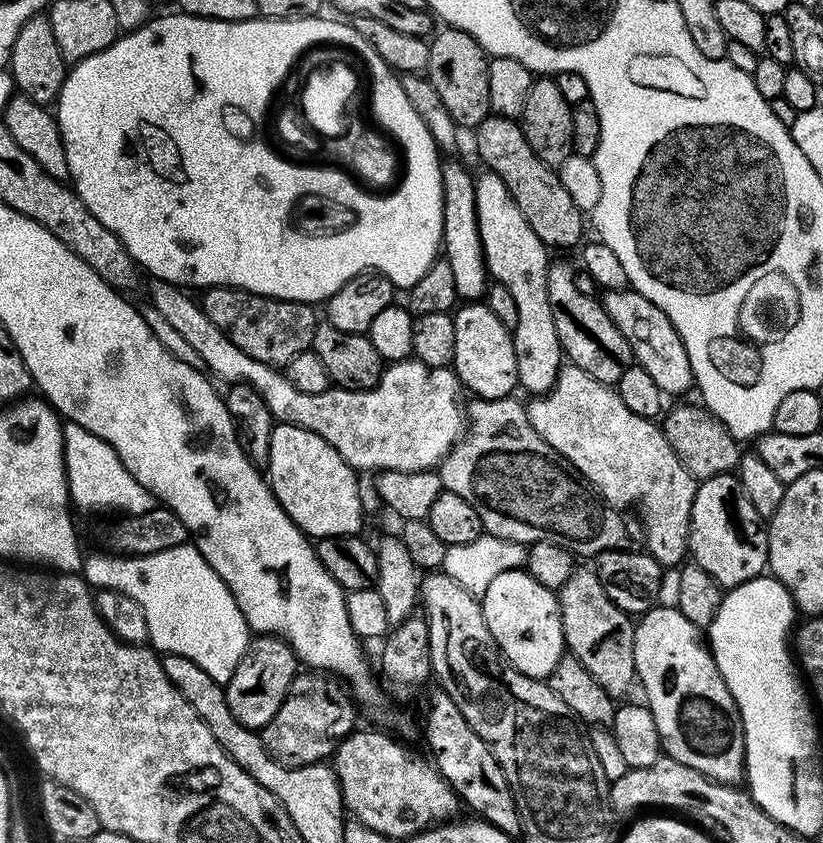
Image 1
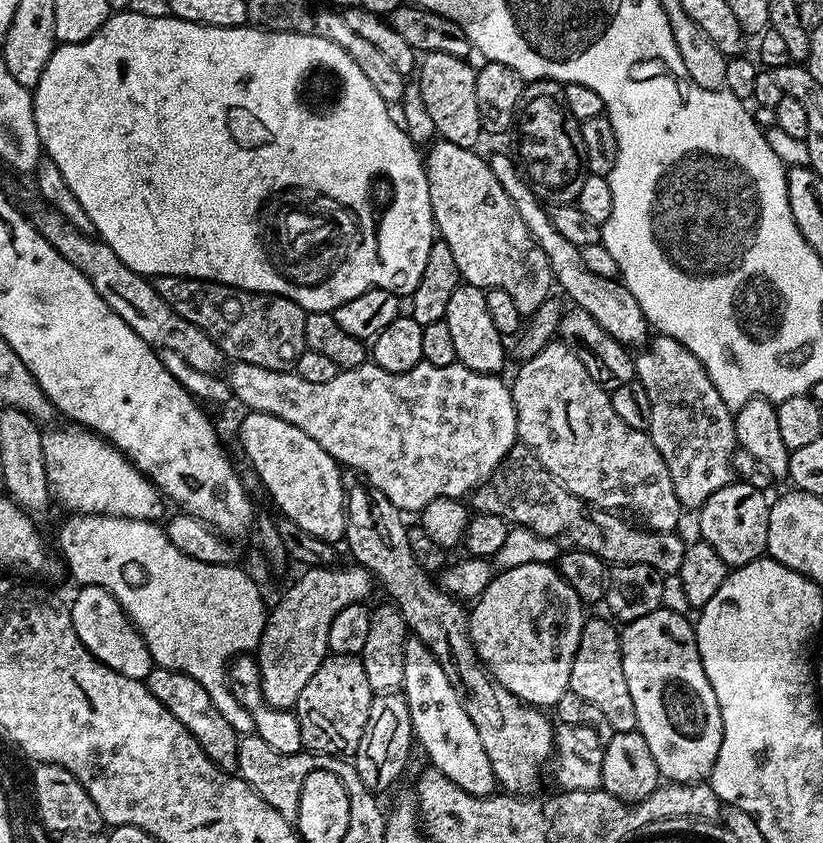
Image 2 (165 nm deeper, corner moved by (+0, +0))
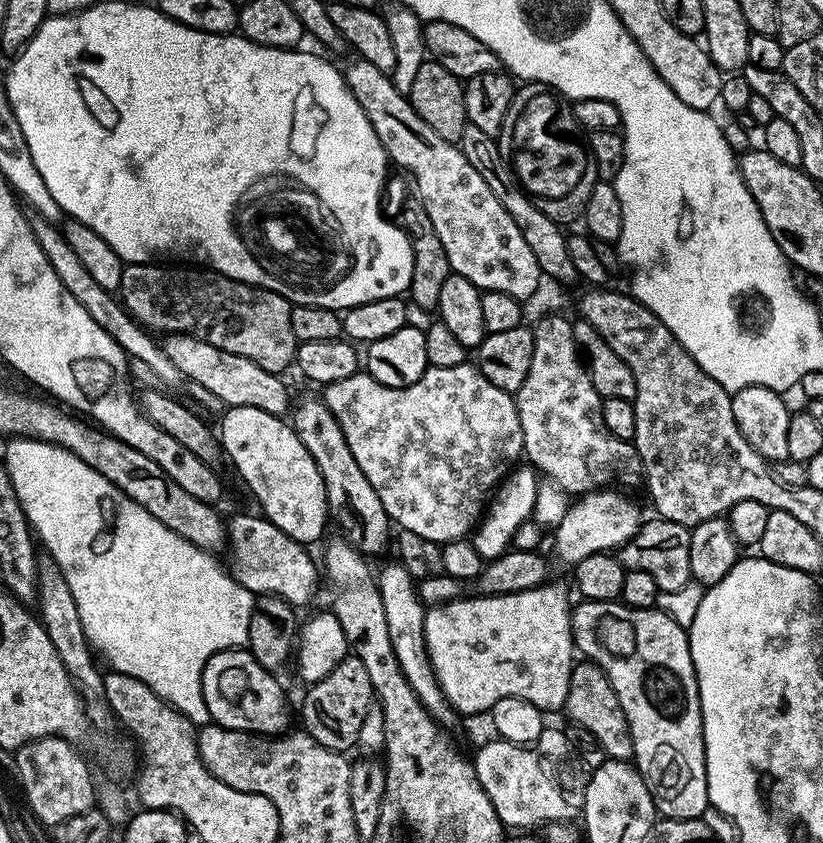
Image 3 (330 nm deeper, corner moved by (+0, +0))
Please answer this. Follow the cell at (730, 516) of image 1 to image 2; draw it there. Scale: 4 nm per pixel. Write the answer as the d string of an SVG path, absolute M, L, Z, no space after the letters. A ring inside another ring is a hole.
M733 482L722 486L722 490L714 490L710 498L698 509L700 516L699 539L705 540L718 553L718 558L728 564L729 569L735 570L746 566L750 562L761 559L768 550L768 527L770 526L770 500L765 489L756 488L753 484Z

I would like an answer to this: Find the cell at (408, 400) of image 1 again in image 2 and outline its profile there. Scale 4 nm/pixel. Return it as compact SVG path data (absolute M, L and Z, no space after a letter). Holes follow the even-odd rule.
M236 362L231 367L232 370L230 374L227 373L226 379L231 386L232 395L236 402L239 401L244 404L245 409L249 411L265 412L274 418L282 418L282 422L290 422L290 426L298 426L298 430L302 430L302 434L310 434L310 438L314 438L314 442L318 442L318 446L322 446L322 450L326 450L326 454L333 456L337 464L345 469L360 473L378 490L382 490L382 494L386 494L386 498L390 498L393 506L399 508L404 514L409 514L408 512L419 513L427 504L434 502L434 498L439 496L449 496L455 500L467 497L481 484L491 480L497 466L508 457L508 451L517 447L518 444L516 411L512 401L511 387L505 381L503 384L499 375L475 372L459 362L450 366L430 366L422 362L402 374L387 372L376 364L365 362L357 368L342 370L334 378L330 378L330 382L306 382L306 378L296 375L295 371L275 372L274 370L266 370L262 366L254 366L253 363Z

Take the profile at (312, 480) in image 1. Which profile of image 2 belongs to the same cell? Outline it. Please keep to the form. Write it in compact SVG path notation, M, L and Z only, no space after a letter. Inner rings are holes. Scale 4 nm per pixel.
M265 412L247 413L248 417L240 424L240 444L248 455L247 463L255 470L260 479L263 491L272 495L272 500L281 508L287 519L293 520L302 530L314 534L320 540L329 542L343 541L346 536L346 489L341 465L310 434L302 434L298 426L290 426L290 422L282 422L282 418L274 418Z

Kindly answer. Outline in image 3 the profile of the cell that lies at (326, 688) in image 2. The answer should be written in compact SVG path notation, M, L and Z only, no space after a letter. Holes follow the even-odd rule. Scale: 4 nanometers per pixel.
M351 654L344 657L326 678L307 689L304 696L304 724L303 731L315 738L316 743L331 752L347 753L347 748L356 748L362 722L366 714L374 706L372 683L370 674L366 674L366 666L356 656Z

